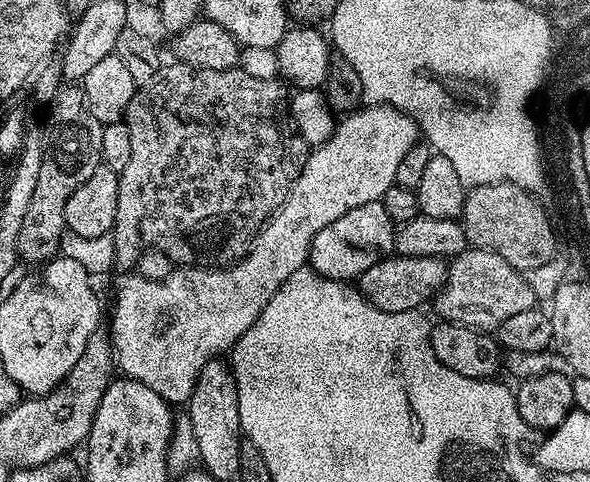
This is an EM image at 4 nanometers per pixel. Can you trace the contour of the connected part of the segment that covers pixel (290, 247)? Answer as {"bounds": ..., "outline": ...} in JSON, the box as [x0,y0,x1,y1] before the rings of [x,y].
{"bounds":[108,105,419,403],"outline":[[[363,105],[347,113],[335,125],[333,136],[323,146],[313,147],[307,153],[302,174],[292,184],[284,204],[258,231],[249,252],[239,262],[221,268],[175,268],[164,280],[144,280],[137,272],[127,273],[114,294],[114,315],[108,325],[117,369],[127,378],[148,384],[152,392],[168,403],[189,403],[204,364],[233,350],[240,336],[254,326],[280,284],[307,265],[316,232],[320,232],[320,228],[328,228],[328,224],[344,216],[344,212],[352,212],[352,208],[360,208],[360,204],[382,199],[388,188],[395,185],[394,177],[400,160],[404,160],[408,148],[416,145],[419,138],[418,126],[403,110],[394,106]]]}

